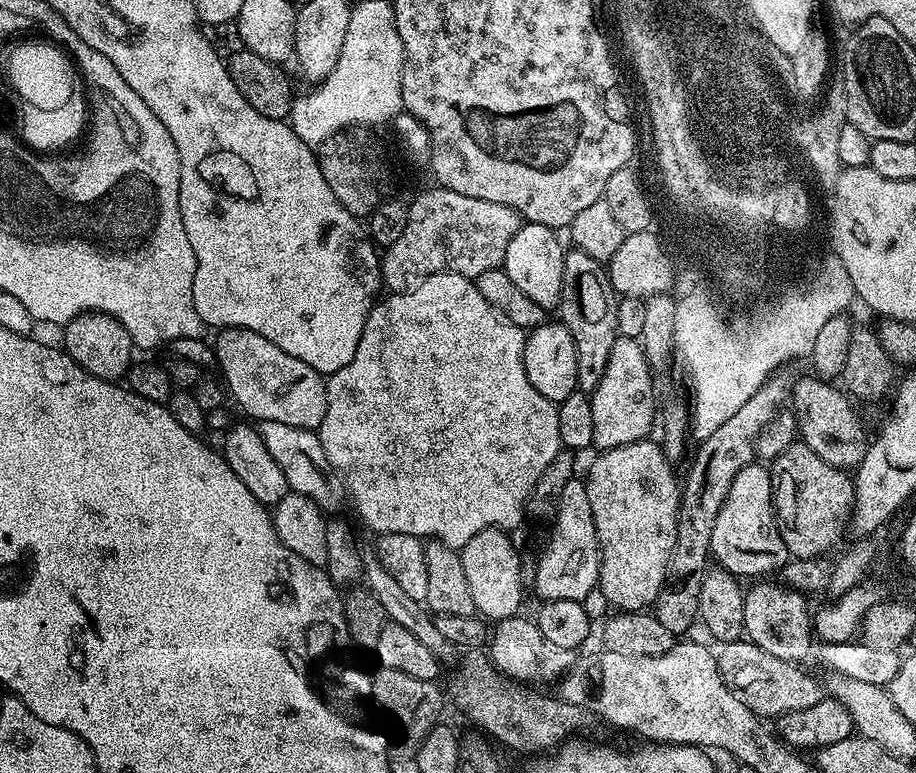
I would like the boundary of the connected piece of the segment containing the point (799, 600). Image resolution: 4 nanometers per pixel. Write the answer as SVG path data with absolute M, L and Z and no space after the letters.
M756 582L744 593L744 636L759 646L766 654L780 658L790 664L804 662L814 652L814 616L808 612L805 593L794 588L776 584Z

